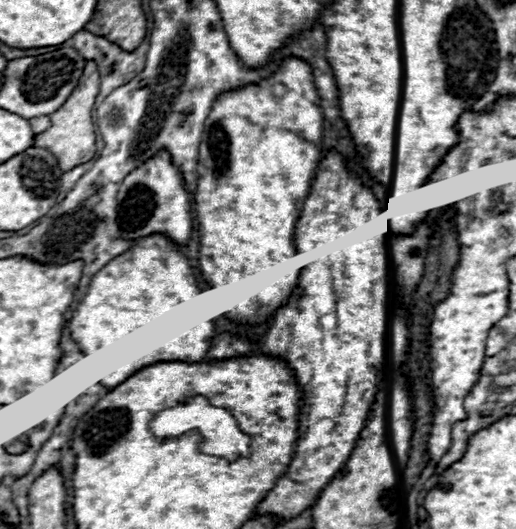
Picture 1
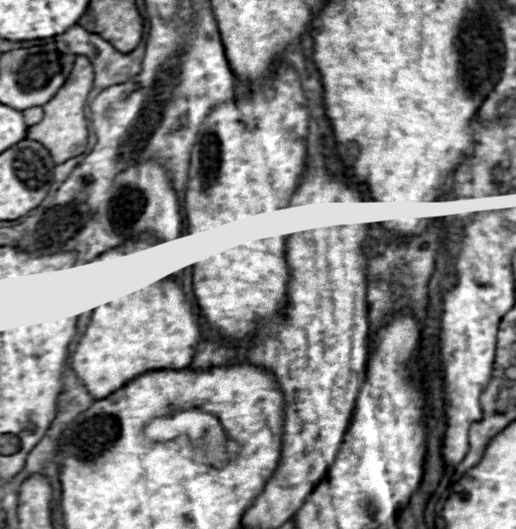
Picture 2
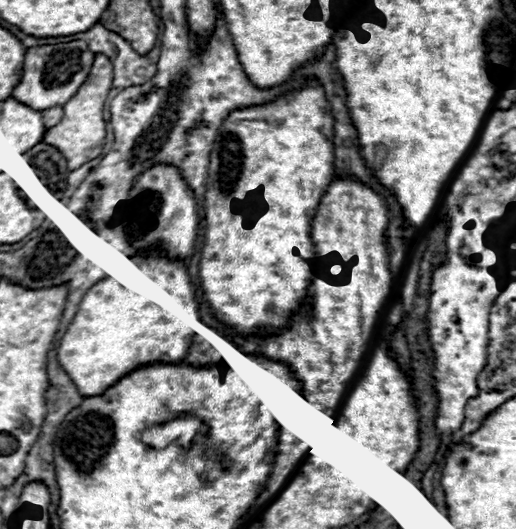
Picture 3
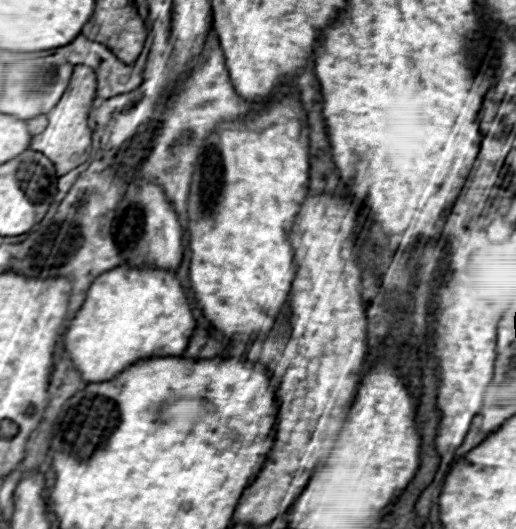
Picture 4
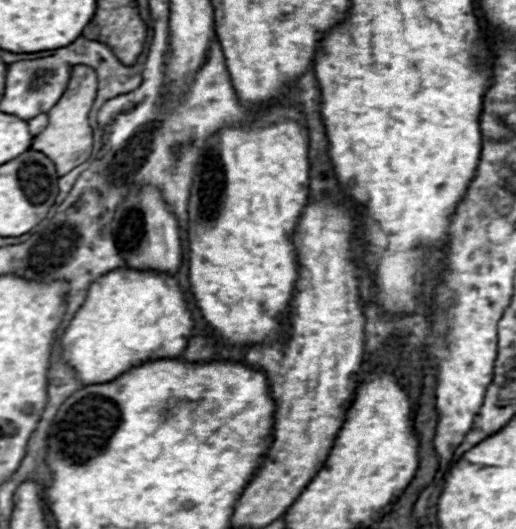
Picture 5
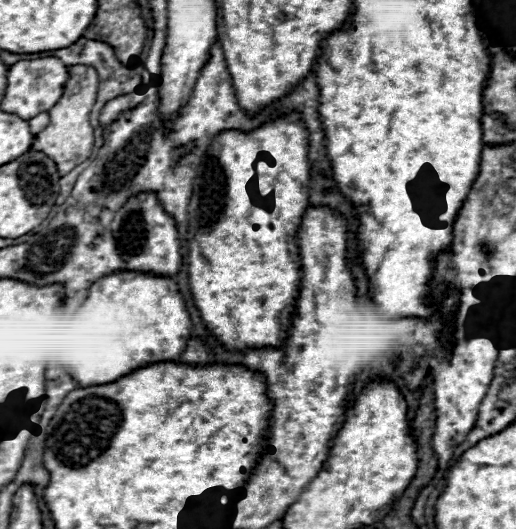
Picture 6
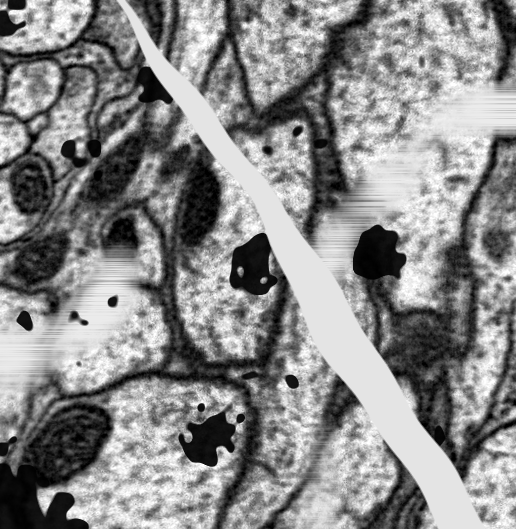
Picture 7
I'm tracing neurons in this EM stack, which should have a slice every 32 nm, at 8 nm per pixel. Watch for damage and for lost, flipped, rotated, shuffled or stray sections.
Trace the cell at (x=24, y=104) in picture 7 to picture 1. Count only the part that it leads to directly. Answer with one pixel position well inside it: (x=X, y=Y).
(x=35, y=87)

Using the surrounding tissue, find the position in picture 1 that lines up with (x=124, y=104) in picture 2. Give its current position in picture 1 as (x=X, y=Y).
(x=131, y=104)

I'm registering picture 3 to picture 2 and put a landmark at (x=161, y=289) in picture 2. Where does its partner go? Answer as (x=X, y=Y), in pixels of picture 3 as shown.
(x=167, y=267)

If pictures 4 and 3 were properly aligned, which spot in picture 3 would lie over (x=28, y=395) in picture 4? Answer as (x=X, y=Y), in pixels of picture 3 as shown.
(x=23, y=410)

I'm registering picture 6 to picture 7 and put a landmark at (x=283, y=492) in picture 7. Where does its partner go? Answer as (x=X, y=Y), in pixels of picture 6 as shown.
(x=294, y=485)

